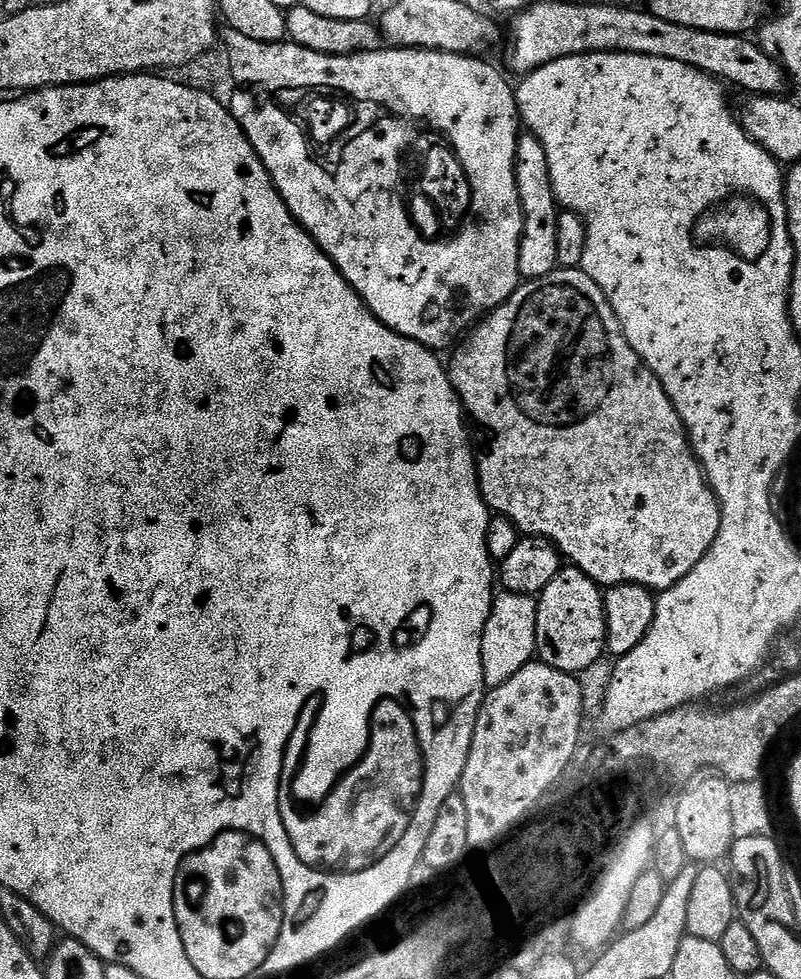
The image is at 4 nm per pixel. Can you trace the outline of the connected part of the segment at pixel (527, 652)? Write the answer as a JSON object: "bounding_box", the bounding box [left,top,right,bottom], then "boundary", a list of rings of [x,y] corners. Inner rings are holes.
{"bounding_box":[480,590,536,689],"boundary":[[[511,590],[492,601],[492,613],[480,638],[482,679],[489,689],[514,678],[522,666],[533,663],[536,656],[536,600],[531,595]]]}

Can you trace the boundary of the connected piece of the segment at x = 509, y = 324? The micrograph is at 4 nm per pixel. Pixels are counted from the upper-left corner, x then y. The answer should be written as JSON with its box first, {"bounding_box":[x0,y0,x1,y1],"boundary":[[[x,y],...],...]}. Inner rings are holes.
{"bounding_box":[449,266,720,593],"boundary":[[[574,266],[574,268],[564,268],[564,269],[563,269],[563,268],[564,268],[564,267],[561,267],[561,268],[560,268],[560,269],[559,269],[559,270],[557,270],[557,271],[555,271],[555,272],[551,272],[551,273],[550,273],[550,274],[546,274],[546,275],[545,275],[545,276],[541,276],[541,277],[539,277],[539,278],[537,278],[537,279],[534,279],[534,280],[531,280],[531,281],[527,281],[527,282],[526,282],[526,283],[523,283],[523,284],[522,284],[522,285],[520,285],[520,286],[519,286],[519,288],[517,288],[517,289],[516,289],[516,292],[515,292],[515,294],[514,294],[514,295],[512,295],[512,296],[511,296],[511,298],[509,298],[509,299],[508,299],[508,300],[507,300],[507,302],[506,302],[506,304],[500,304],[500,305],[499,305],[499,307],[497,307],[497,308],[496,308],[496,309],[495,309],[495,311],[493,311],[493,312],[492,312],[492,313],[489,313],[489,314],[488,314],[488,316],[486,316],[486,317],[485,317],[485,318],[484,318],[484,319],[483,319],[483,320],[482,320],[482,321],[479,321],[479,322],[478,322],[478,323],[477,323],[477,324],[476,324],[476,325],[475,325],[475,326],[474,326],[474,327],[473,327],[473,330],[472,330],[472,331],[471,331],[471,332],[470,332],[470,333],[469,333],[469,334],[468,334],[468,335],[467,335],[467,336],[466,336],[466,337],[465,337],[465,340],[464,340],[464,341],[463,341],[463,342],[462,342],[462,343],[461,343],[461,344],[460,344],[460,345],[459,345],[459,346],[458,346],[458,347],[457,347],[457,348],[456,348],[456,349],[455,349],[455,350],[454,350],[454,351],[453,351],[453,354],[454,354],[454,353],[455,353],[455,354],[454,354],[454,356],[453,356],[453,358],[452,358],[452,364],[451,364],[451,363],[450,363],[450,369],[449,369],[449,376],[450,376],[450,377],[451,377],[451,379],[452,379],[452,387],[453,387],[453,388],[454,388],[454,389],[455,389],[455,391],[456,391],[456,394],[457,394],[457,396],[459,396],[459,397],[460,397],[460,399],[461,399],[461,403],[462,403],[462,404],[463,404],[463,405],[464,405],[464,406],[470,406],[470,408],[472,408],[472,412],[476,412],[476,418],[478,418],[478,420],[480,420],[480,422],[482,422],[482,424],[486,424],[486,426],[488,426],[488,428],[490,428],[490,430],[494,430],[494,432],[496,432],[496,440],[498,440],[498,442],[482,442],[482,446],[484,446],[484,450],[483,450],[483,452],[482,452],[482,453],[480,453],[480,454],[478,454],[478,455],[477,455],[477,472],[478,472],[478,474],[479,474],[479,475],[480,475],[480,477],[482,477],[482,480],[484,480],[484,488],[486,488],[486,491],[485,491],[485,492],[484,492],[484,493],[482,493],[482,494],[483,494],[483,496],[484,496],[484,500],[485,500],[485,501],[486,501],[486,502],[487,502],[487,504],[488,504],[488,506],[489,506],[489,509],[490,509],[490,510],[491,510],[491,511],[494,511],[494,512],[495,512],[495,513],[496,513],[496,514],[497,514],[497,515],[503,515],[503,516],[505,516],[505,517],[507,517],[507,518],[509,518],[509,519],[511,519],[511,521],[513,521],[513,523],[514,523],[514,524],[515,524],[515,526],[516,526],[516,528],[517,528],[517,529],[518,529],[518,530],[519,530],[519,531],[520,531],[520,532],[521,532],[521,533],[522,533],[522,534],[523,534],[523,535],[526,535],[526,534],[530,534],[530,535],[532,535],[532,536],[545,536],[545,538],[546,538],[546,539],[548,539],[548,540],[553,540],[553,542],[554,542],[554,543],[556,543],[556,544],[557,544],[557,546],[558,546],[558,547],[560,547],[560,552],[561,552],[561,554],[562,554],[562,555],[564,555],[564,556],[565,556],[565,558],[566,558],[566,559],[568,559],[568,560],[565,560],[565,561],[568,561],[568,562],[571,562],[571,563],[572,563],[572,564],[573,564],[573,565],[575,565],[575,567],[578,567],[578,568],[580,568],[580,569],[581,569],[581,570],[582,570],[582,571],[584,571],[584,572],[585,572],[585,574],[586,574],[586,575],[588,575],[588,577],[589,577],[589,578],[591,578],[591,579],[592,579],[592,580],[593,580],[593,581],[594,581],[594,582],[595,582],[595,583],[596,583],[596,584],[598,584],[598,585],[601,585],[601,586],[611,586],[611,585],[614,585],[614,584],[640,584],[640,585],[641,585],[641,586],[643,586],[643,587],[644,587],[644,588],[646,588],[646,589],[649,589],[649,590],[655,590],[655,591],[656,591],[656,592],[657,592],[657,593],[662,593],[662,592],[664,592],[664,591],[666,591],[666,589],[668,589],[668,588],[673,588],[673,586],[674,586],[674,585],[676,585],[676,584],[677,584],[677,583],[678,583],[678,581],[680,581],[680,580],[681,580],[681,579],[682,579],[682,578],[686,578],[686,574],[690,574],[690,570],[694,570],[694,566],[698,566],[698,562],[702,562],[702,558],[703,558],[703,557],[704,557],[704,556],[705,556],[705,554],[706,554],[706,553],[708,553],[708,551],[709,551],[709,550],[710,550],[710,546],[711,546],[711,545],[712,545],[712,543],[713,543],[713,542],[714,542],[714,538],[718,538],[718,530],[719,530],[719,529],[720,529],[720,501],[719,501],[719,500],[717,500],[717,498],[716,498],[716,492],[715,492],[715,490],[713,490],[713,489],[712,489],[712,485],[711,485],[711,484],[709,484],[709,482],[708,482],[708,478],[707,478],[707,476],[705,476],[705,475],[704,475],[704,470],[703,470],[703,468],[701,468],[701,466],[700,466],[700,461],[699,461],[699,460],[697,460],[697,458],[696,458],[696,453],[695,453],[695,452],[693,452],[693,451],[692,451],[692,446],[691,446],[691,443],[690,443],[690,441],[689,441],[689,438],[688,438],[688,431],[686,431],[686,429],[685,429],[685,428],[684,428],[684,423],[683,423],[683,422],[682,422],[682,418],[681,418],[681,417],[680,417],[680,414],[679,414],[679,412],[678,412],[678,410],[677,410],[677,409],[676,409],[676,407],[675,407],[675,406],[673,406],[673,405],[672,405],[672,399],[670,399],[670,397],[668,397],[668,395],[667,395],[667,394],[666,394],[666,390],[665,390],[665,389],[664,389],[664,387],[663,387],[663,386],[662,386],[662,382],[661,382],[661,381],[660,381],[660,379],[659,379],[659,378],[657,378],[657,376],[655,376],[655,375],[654,375],[654,374],[653,374],[653,372],[652,372],[652,371],[650,371],[650,369],[649,369],[649,368],[648,368],[648,367],[647,367],[647,366],[646,366],[646,365],[644,365],[644,363],[643,363],[643,362],[642,362],[642,358],[641,358],[641,357],[640,357],[640,356],[639,356],[639,355],[638,355],[638,354],[637,354],[637,353],[636,353],[636,351],[634,351],[634,350],[633,350],[633,348],[632,348],[632,347],[631,347],[631,346],[630,346],[630,342],[629,342],[629,341],[628,341],[628,340],[627,340],[627,339],[626,339],[626,337],[624,337],[624,331],[623,331],[623,330],[622,330],[622,326],[621,326],[621,325],[620,325],[620,323],[619,323],[619,322],[618,322],[618,318],[617,318],[617,317],[616,317],[616,315],[615,315],[615,314],[614,314],[614,310],[613,310],[613,309],[612,309],[612,307],[611,307],[611,306],[610,306],[610,302],[609,302],[609,301],[608,301],[608,299],[607,299],[607,298],[606,298],[606,294],[602,294],[602,290],[601,290],[601,289],[600,289],[600,288],[599,288],[599,287],[598,287],[598,286],[597,286],[597,284],[596,284],[596,283],[595,283],[595,282],[594,282],[594,278],[590,278],[590,277],[589,277],[589,276],[588,276],[588,275],[586,275],[586,273],[584,273],[584,271],[581,271],[581,269],[580,269],[580,268],[579,268],[579,267],[576,267],[576,266]]]}

